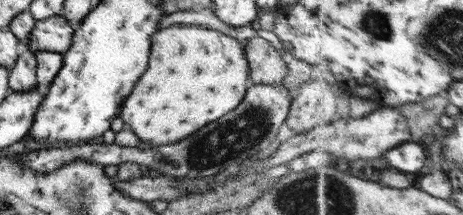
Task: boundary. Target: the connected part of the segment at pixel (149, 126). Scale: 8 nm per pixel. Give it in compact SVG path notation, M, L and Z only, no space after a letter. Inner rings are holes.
M169 26L151 35L147 70L125 97L119 116L124 127L152 147L175 144L207 122L232 111L243 99L249 68L239 40L203 26Z

